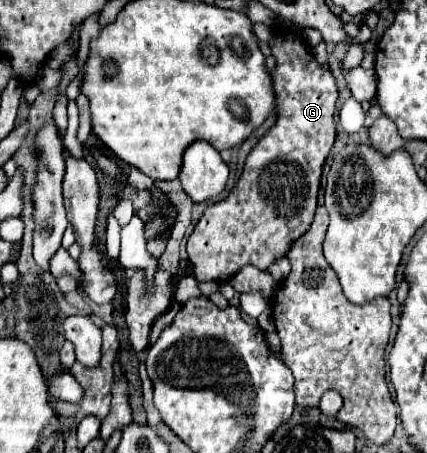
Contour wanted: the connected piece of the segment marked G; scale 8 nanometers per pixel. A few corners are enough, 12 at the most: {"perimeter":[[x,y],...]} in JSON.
{"perimeter":[[273,26],[277,120],[187,240],[199,282],[267,270],[315,214],[339,96]]}

